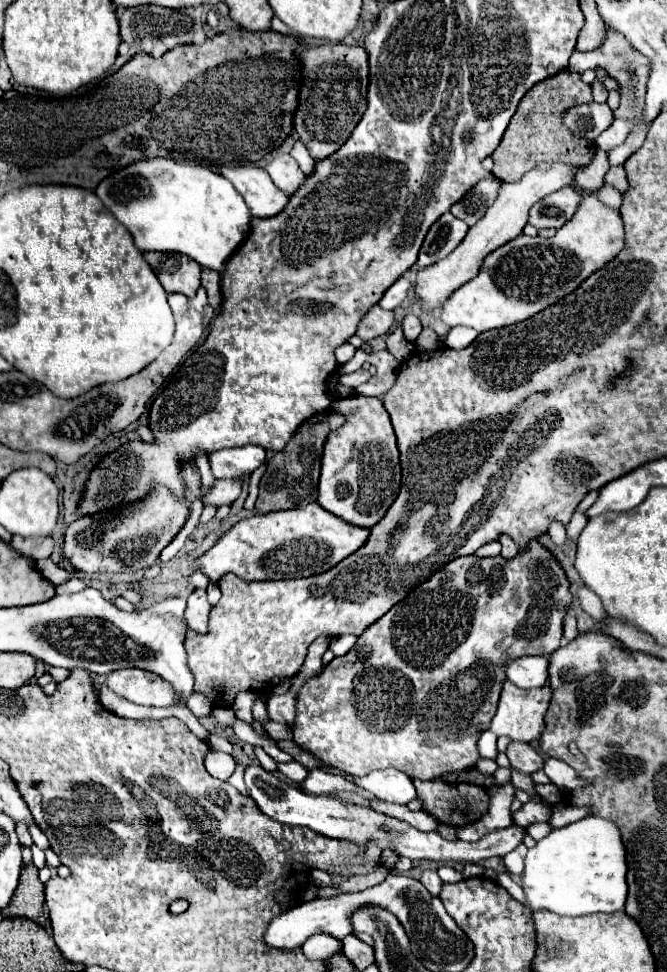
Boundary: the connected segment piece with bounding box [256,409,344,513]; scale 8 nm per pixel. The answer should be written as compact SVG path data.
M316 413L308 421L300 425L300 429L294 433L294 437L288 441L284 451L276 453L266 467L266 473L260 479L260 493L256 499L256 511L258 513L272 513L280 509L294 509L300 505L314 503L318 497L318 477L320 477L320 461L322 461L322 449L326 443L326 437L330 431L338 429L344 423L344 417L340 413Z

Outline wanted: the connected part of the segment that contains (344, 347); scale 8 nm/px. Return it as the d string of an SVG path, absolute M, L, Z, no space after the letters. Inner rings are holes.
M342 343L342 345L336 349L336 361L338 361L338 363L346 363L346 361L350 361L350 359L354 357L354 353L356 353L356 349L354 349L350 343Z

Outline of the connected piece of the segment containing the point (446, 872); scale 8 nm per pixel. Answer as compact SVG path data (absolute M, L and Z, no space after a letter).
M442 866L438 869L438 875L443 883L457 883L463 879L461 872L456 871L453 867Z

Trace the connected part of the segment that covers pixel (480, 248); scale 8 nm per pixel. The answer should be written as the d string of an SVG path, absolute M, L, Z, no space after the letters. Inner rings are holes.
M556 163L556 165L536 165L536 169L528 171L520 181L502 183L500 197L494 201L494 205L490 205L490 209L486 211L486 217L482 217L474 227L468 229L468 235L464 237L460 247L454 249L448 257L444 257L444 261L438 261L436 265L428 265L428 267L418 271L414 291L422 301L422 311L432 313L434 309L440 309L444 305L444 301L456 289L460 289L460 285L474 279L488 253L492 253L494 249L502 247L504 243L512 241L514 237L518 237L522 233L524 225L528 223L530 207L534 203L538 203L542 197L546 197L548 193L554 193L556 189L570 185L572 173L576 173L576 169L572 169L568 165L560 165L560 163Z

